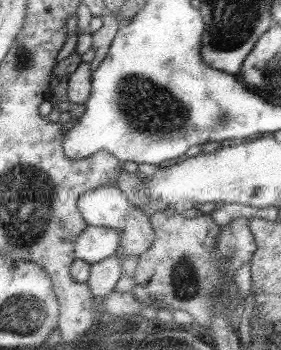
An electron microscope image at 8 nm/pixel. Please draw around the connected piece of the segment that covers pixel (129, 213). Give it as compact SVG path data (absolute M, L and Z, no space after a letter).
M105 184L99 188L93 188L91 191L81 194L76 203L77 210L88 230L94 227L103 227L119 231L117 234L119 235L119 246L114 254L117 258L122 258L122 256L139 257L151 245L153 230L151 230L148 217L141 212L138 206L128 202L123 192L120 192L116 186Z

